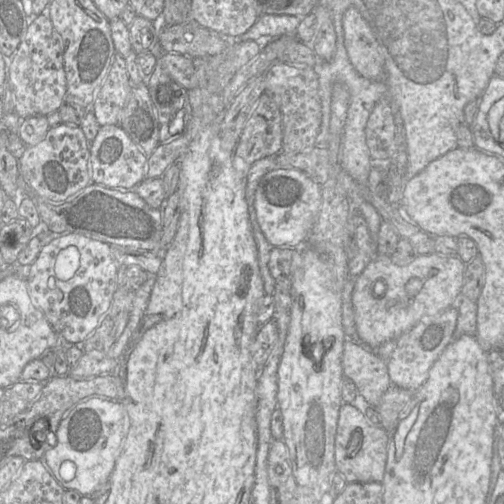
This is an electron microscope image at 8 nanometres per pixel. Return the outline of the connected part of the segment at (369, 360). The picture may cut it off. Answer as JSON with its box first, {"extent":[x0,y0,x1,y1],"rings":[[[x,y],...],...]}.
{"extent":[342,339,392,407],"rings":[[[346,339],[342,353],[343,377],[351,379],[358,393],[365,401],[376,407],[392,384],[387,368],[387,361],[376,355],[376,351],[361,343]]]}

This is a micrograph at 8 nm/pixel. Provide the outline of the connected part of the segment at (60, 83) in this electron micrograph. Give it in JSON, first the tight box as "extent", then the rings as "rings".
{"extent":[8,7,65,119],"rings":[[[48,7],[42,14],[31,17],[23,41],[9,59],[8,84],[14,97],[15,113],[22,119],[58,112],[65,101],[64,41],[49,18]]]}

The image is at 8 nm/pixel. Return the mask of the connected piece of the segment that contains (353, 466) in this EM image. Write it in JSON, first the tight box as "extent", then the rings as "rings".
{"extent":[334,403,389,483],"rings":[[[351,403],[340,407],[337,431],[334,441],[334,458],[336,471],[346,483],[381,482],[384,477],[389,433],[381,425],[368,421],[364,413]]]}

